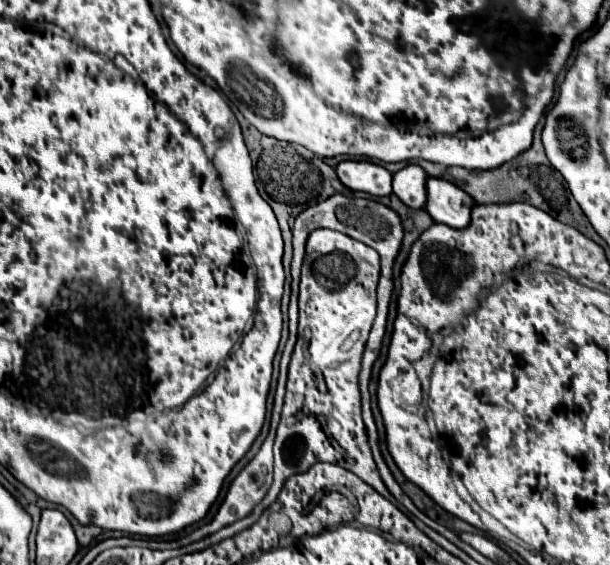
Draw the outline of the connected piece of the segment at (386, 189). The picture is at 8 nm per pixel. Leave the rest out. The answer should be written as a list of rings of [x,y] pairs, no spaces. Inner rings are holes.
[[[342,161],[336,167],[338,179],[352,191],[364,191],[374,197],[392,193],[392,175],[374,163],[366,161]]]

